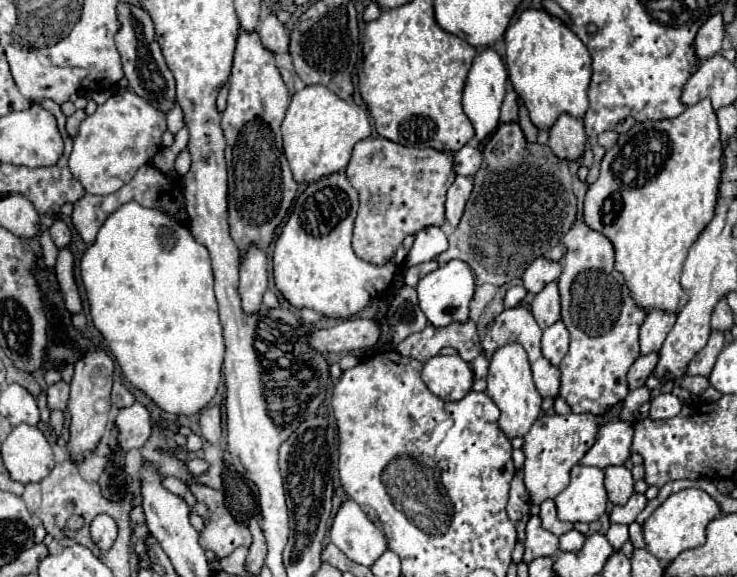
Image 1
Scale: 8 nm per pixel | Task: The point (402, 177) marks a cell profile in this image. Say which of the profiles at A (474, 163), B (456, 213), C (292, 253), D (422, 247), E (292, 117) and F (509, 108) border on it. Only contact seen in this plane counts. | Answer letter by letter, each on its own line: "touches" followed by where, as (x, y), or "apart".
A: touches (453, 164)
B: touches (445, 201)
C: touches (353, 226)
D: touches (427, 226)
E: touches (353, 148)
F: apart

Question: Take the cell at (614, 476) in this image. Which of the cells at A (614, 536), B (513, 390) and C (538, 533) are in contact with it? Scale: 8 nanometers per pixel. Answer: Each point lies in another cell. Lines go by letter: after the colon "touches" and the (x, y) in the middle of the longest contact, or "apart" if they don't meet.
A: apart
B: apart
C: apart

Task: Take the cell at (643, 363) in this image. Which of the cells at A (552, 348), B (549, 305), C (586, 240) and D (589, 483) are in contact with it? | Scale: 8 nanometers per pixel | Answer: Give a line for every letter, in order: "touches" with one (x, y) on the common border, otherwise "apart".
A: apart
B: apart
C: touches (627, 372)
D: apart

